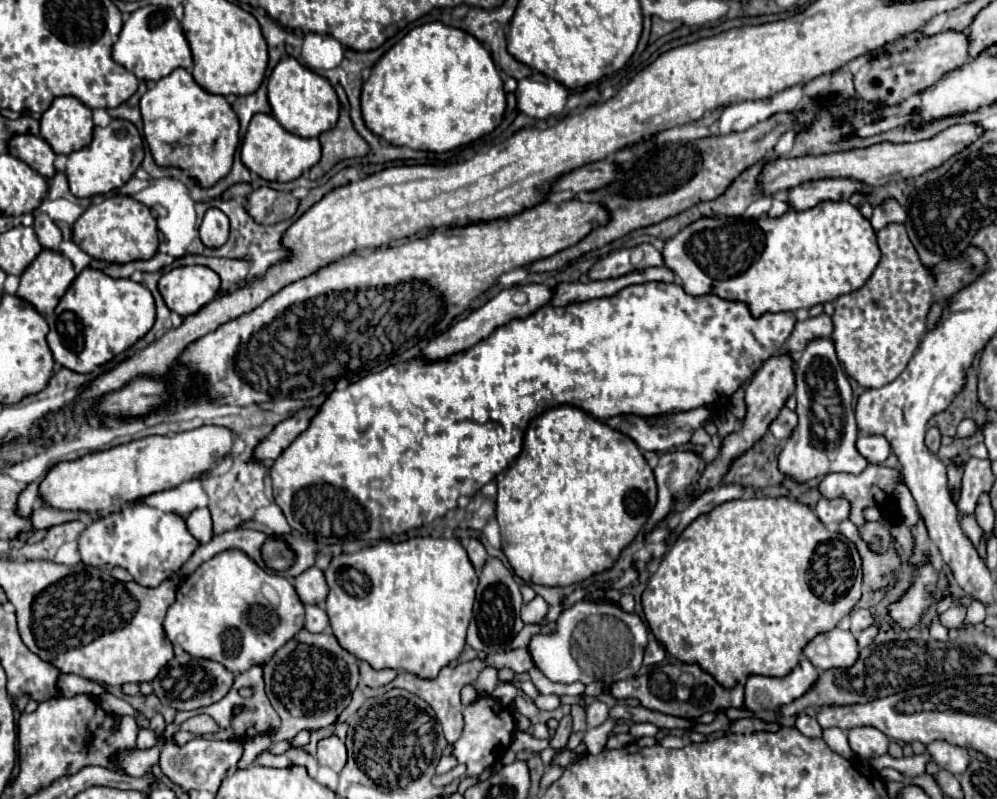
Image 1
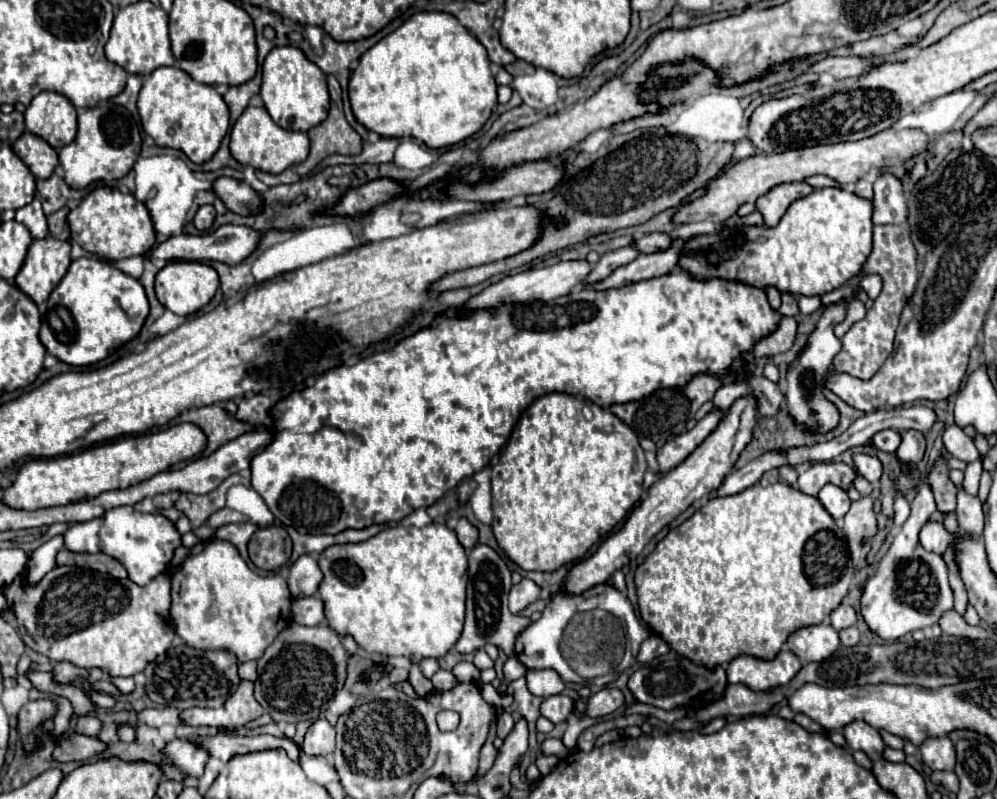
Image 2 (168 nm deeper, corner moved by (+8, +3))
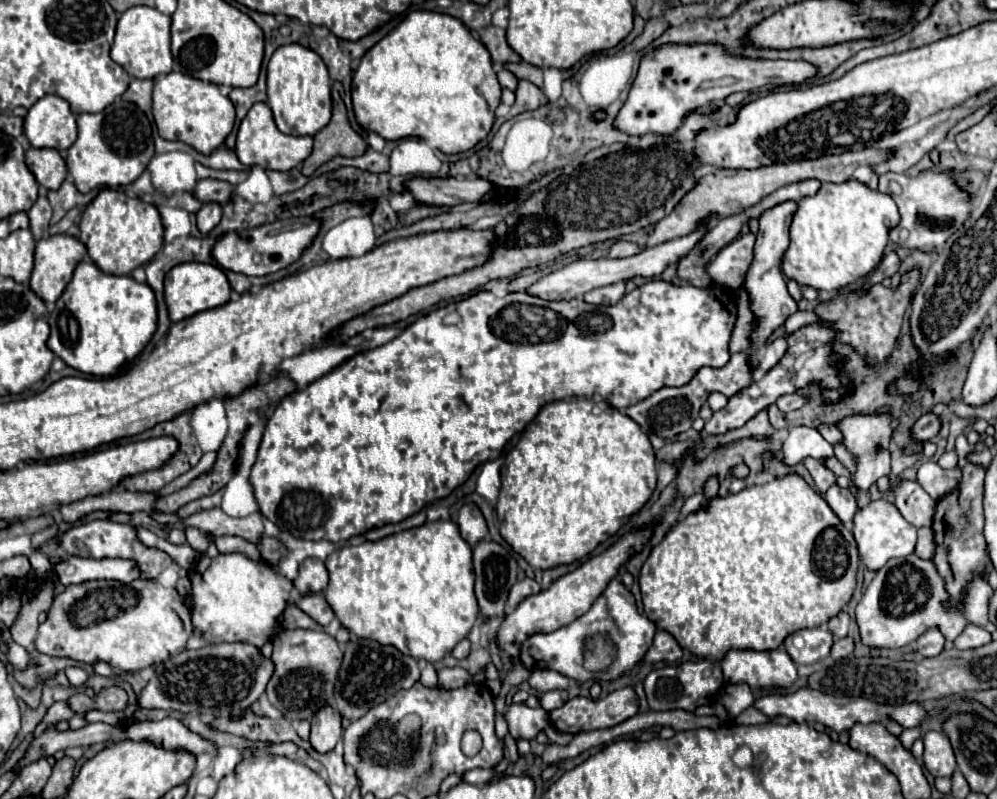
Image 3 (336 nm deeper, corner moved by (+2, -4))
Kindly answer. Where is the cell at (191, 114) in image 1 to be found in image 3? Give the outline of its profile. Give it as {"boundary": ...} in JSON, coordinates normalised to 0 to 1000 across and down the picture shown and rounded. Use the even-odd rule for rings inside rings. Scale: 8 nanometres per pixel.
{"boundary":[[[169,91],[154,101],[154,149],[164,174],[181,174],[201,191],[209,194],[219,186],[235,159],[235,131],[221,116],[217,104],[205,104],[185,91]]]}

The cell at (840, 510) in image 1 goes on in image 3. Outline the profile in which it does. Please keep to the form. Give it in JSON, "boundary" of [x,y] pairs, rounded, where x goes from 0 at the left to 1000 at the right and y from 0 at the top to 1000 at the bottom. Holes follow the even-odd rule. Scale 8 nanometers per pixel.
{"boundary":[[[839,605],[826,617],[826,625],[832,632],[832,637],[843,647],[843,652],[847,652],[847,655],[851,655],[861,637],[857,617],[853,612],[841,610]]]}

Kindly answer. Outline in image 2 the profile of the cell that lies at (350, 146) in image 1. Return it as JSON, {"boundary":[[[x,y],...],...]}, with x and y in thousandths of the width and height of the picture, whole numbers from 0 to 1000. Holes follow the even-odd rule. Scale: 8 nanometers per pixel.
{"boundary":[[[329,95],[329,113],[331,113],[331,140],[329,148],[309,163],[311,173],[311,195],[297,208],[301,220],[311,218],[327,195],[333,193],[361,193],[363,175],[361,170],[349,158],[345,140],[343,140],[343,115],[337,98]]]}

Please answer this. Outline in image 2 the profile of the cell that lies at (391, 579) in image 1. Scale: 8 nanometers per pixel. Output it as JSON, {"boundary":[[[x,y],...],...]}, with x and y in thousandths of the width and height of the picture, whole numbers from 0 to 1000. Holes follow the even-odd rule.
{"boundary":[[[445,656],[425,661],[395,658],[359,681],[339,681],[323,691],[319,706],[325,718],[319,743],[325,753],[329,783],[341,796],[353,796],[361,811],[381,821],[409,821],[415,831],[425,824],[443,824],[459,801],[465,781],[467,691],[457,668]]]}

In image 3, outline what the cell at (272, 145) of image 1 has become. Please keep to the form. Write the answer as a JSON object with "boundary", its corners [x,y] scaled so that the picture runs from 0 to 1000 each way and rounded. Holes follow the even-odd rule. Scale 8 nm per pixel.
{"boundary":[[[255,129],[253,139],[243,149],[237,171],[237,194],[245,207],[261,207],[263,212],[291,214],[313,191],[313,171],[293,171],[279,164],[273,139],[267,129]]]}

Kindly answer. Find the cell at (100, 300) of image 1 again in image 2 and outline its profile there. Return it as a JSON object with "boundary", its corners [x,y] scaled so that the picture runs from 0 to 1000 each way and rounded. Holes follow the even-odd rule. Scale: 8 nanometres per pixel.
{"boundary":[[[78,323],[46,380],[46,403],[40,426],[48,443],[70,458],[90,458],[104,451],[128,426],[136,423],[148,395],[148,374],[142,355],[102,325]]]}

